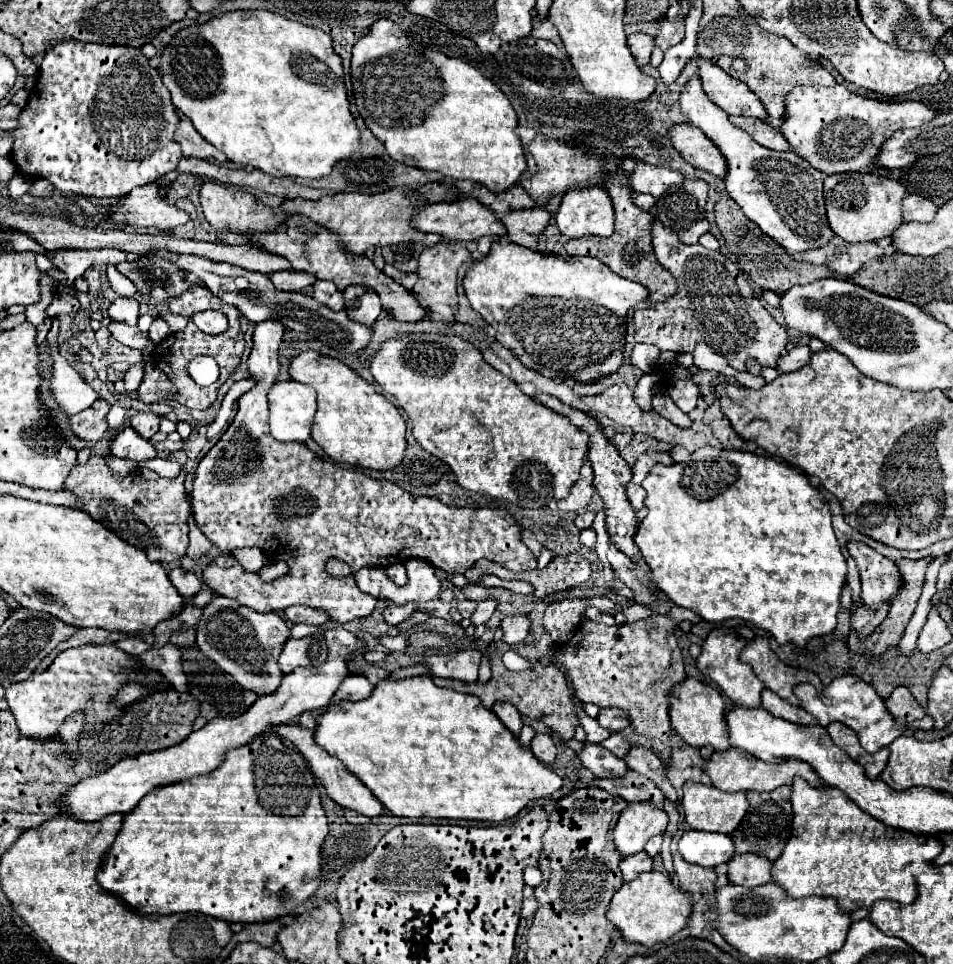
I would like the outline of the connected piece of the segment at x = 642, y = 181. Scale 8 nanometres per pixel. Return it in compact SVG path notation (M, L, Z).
M637 162L631 174L631 188L635 192L643 192L659 198L663 192L667 192L671 186L679 186L683 180L685 178L675 170L651 166L647 162Z

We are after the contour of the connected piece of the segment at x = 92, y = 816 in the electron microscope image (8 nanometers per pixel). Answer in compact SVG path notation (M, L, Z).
M325 630L323 634L325 634L327 646L329 646L329 654L321 666L295 668L293 672L285 674L281 680L281 686L275 692L259 696L251 704L251 708L241 716L213 718L201 730L191 732L177 746L171 746L171 748L165 748L159 752L151 752L151 754L123 758L121 762L117 762L111 770L103 772L101 776L89 776L89 778L81 780L71 790L67 790L67 794L63 796L63 802L65 802L63 814L77 818L77 820L101 820L103 816L113 814L113 812L127 814L149 792L169 786L169 784L189 780L191 776L209 774L221 766L221 762L225 760L225 754L229 750L249 744L255 736L267 734L273 726L293 722L305 710L317 710L317 708L327 706L331 702L331 698L335 696L337 688L341 686L341 682L349 674L349 660L357 654L363 656L365 652L369 652L369 648L361 638L357 638L355 634L351 634L347 630Z

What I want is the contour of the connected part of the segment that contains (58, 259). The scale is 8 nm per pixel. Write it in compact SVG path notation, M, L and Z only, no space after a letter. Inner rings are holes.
M61 250L61 252L49 252L47 256L51 256L53 264L65 272L67 276L67 284L59 286L57 290L69 292L69 288L73 286L75 278L83 276L83 272L91 266L107 266L107 264L121 264L121 262L139 262L143 256L137 254L127 254L127 252L115 252L115 250Z

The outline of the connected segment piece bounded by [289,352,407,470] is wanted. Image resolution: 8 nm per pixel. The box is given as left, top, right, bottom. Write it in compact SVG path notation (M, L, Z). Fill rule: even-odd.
M303 352L291 362L291 378L313 386L317 392L317 416L313 422L311 438L325 450L325 454L337 462L351 464L367 470L391 470L403 460L407 448L405 420L399 410L375 392L357 372L343 362L317 354Z

